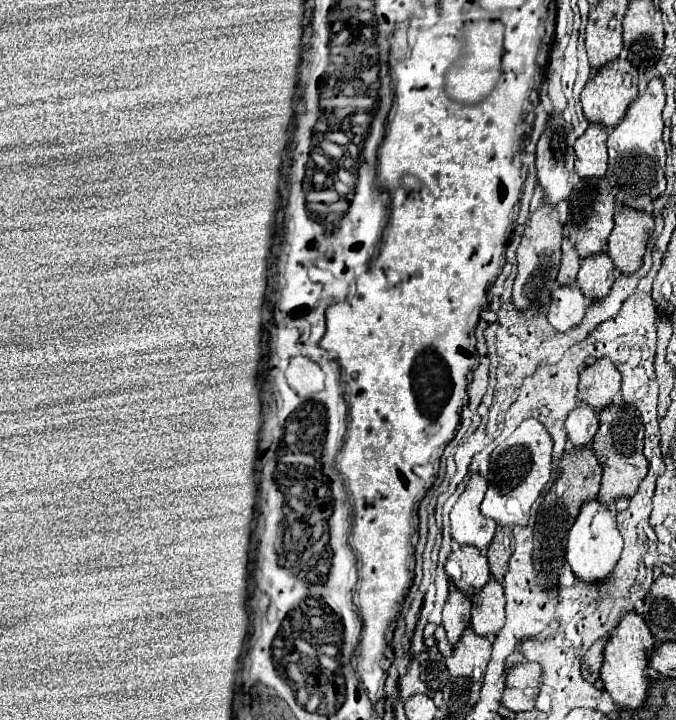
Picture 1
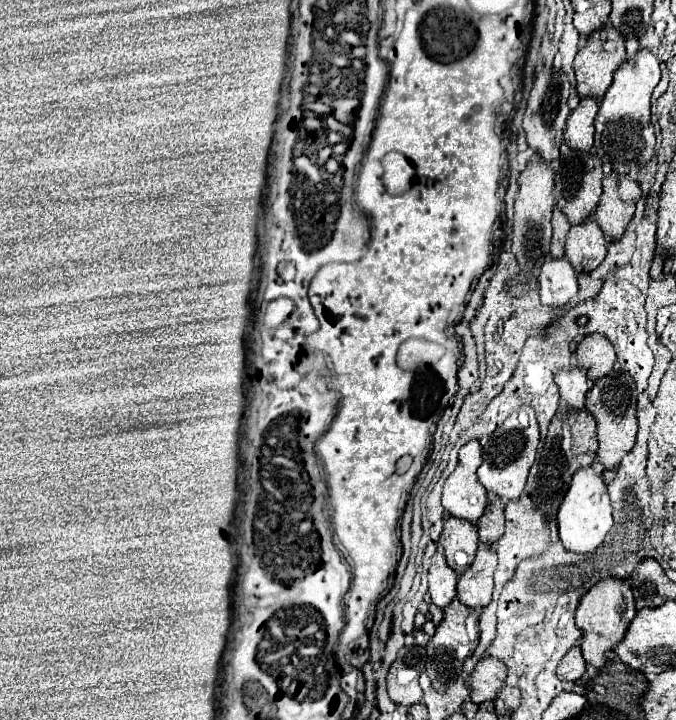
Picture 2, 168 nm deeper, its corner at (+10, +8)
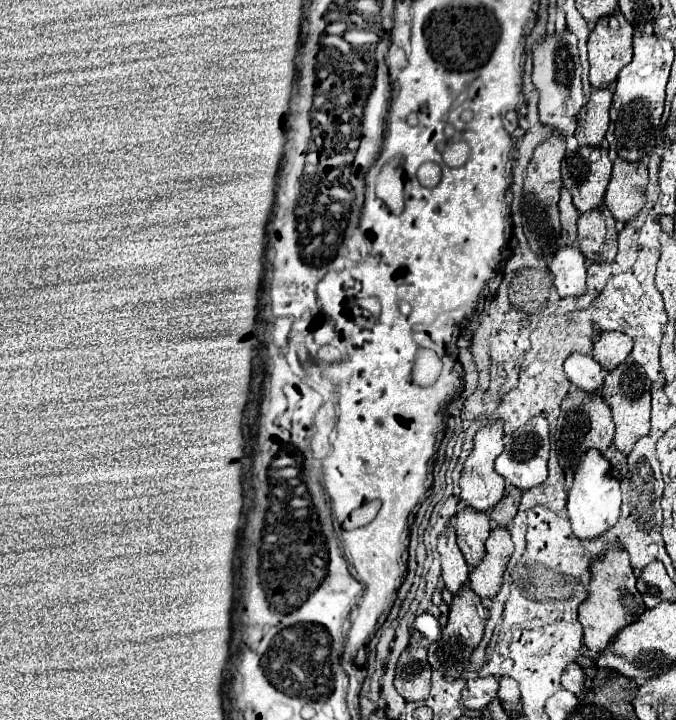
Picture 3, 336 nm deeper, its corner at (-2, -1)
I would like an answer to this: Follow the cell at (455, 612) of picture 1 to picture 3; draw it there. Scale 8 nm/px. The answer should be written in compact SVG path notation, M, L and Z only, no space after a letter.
M448 523L442 535L438 537L438 553L442 561L444 585L452 593L456 593L462 587L462 583L468 579L468 565L464 561L462 551L456 545L456 529L452 523Z

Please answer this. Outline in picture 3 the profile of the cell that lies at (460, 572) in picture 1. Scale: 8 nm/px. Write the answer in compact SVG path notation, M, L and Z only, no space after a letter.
M464 507L454 517L454 527L458 533L458 547L464 553L464 559L470 567L478 565L486 553L484 543L490 535L490 517L482 511L472 511Z

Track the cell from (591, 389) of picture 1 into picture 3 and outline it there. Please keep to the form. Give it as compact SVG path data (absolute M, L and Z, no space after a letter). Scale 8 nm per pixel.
M602 331L598 341L594 343L594 359L606 369L614 369L616 365L620 365L628 353L632 351L632 339L628 335L624 335L622 331Z

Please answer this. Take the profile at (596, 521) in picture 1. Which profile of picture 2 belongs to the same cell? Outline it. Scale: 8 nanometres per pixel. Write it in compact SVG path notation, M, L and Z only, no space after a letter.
M592 468L578 470L572 476L570 488L558 510L558 532L562 546L566 546L566 550L574 554L594 552L604 542L610 528L612 528L612 508L604 480L598 474L594 474Z

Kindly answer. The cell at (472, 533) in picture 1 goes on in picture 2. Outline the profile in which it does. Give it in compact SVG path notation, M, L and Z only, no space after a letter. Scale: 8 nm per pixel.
M476 440L468 442L458 452L458 466L448 476L442 488L444 510L460 520L478 522L486 508L486 488L478 482L476 470L482 462L480 444Z

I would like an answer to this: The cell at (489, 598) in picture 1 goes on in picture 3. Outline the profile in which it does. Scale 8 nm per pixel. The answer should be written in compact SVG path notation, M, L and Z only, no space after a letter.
M494 527L486 541L484 559L470 571L470 587L480 599L492 599L502 585L504 569L514 551L508 527Z

